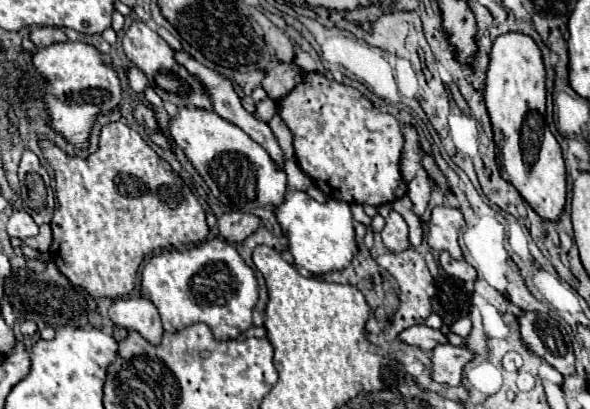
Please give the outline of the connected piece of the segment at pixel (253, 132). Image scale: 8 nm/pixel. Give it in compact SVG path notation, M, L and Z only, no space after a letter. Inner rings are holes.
M174 51L174 57L178 57L178 65L182 65L188 73L194 73L194 77L198 77L198 81L202 81L202 87L206 89L206 95L208 95L208 97L210 97L210 101L212 101L212 109L214 109L222 119L226 119L226 121L234 123L234 125L236 125L236 127L240 127L244 133L248 133L248 135L250 135L258 145L262 145L262 147L270 153L270 157L274 157L274 163L276 163L280 169L284 169L284 155L282 155L282 149L280 149L280 145L278 145L278 141L276 141L274 133L270 131L270 127L268 127L266 123L258 121L252 113L248 113L248 111L242 107L240 97L238 97L238 93L236 93L234 85L232 85L232 81L230 81L228 77L224 77L224 75L216 73L214 69L204 67L204 65L202 65L202 63L198 63L192 55L188 55L186 51Z

